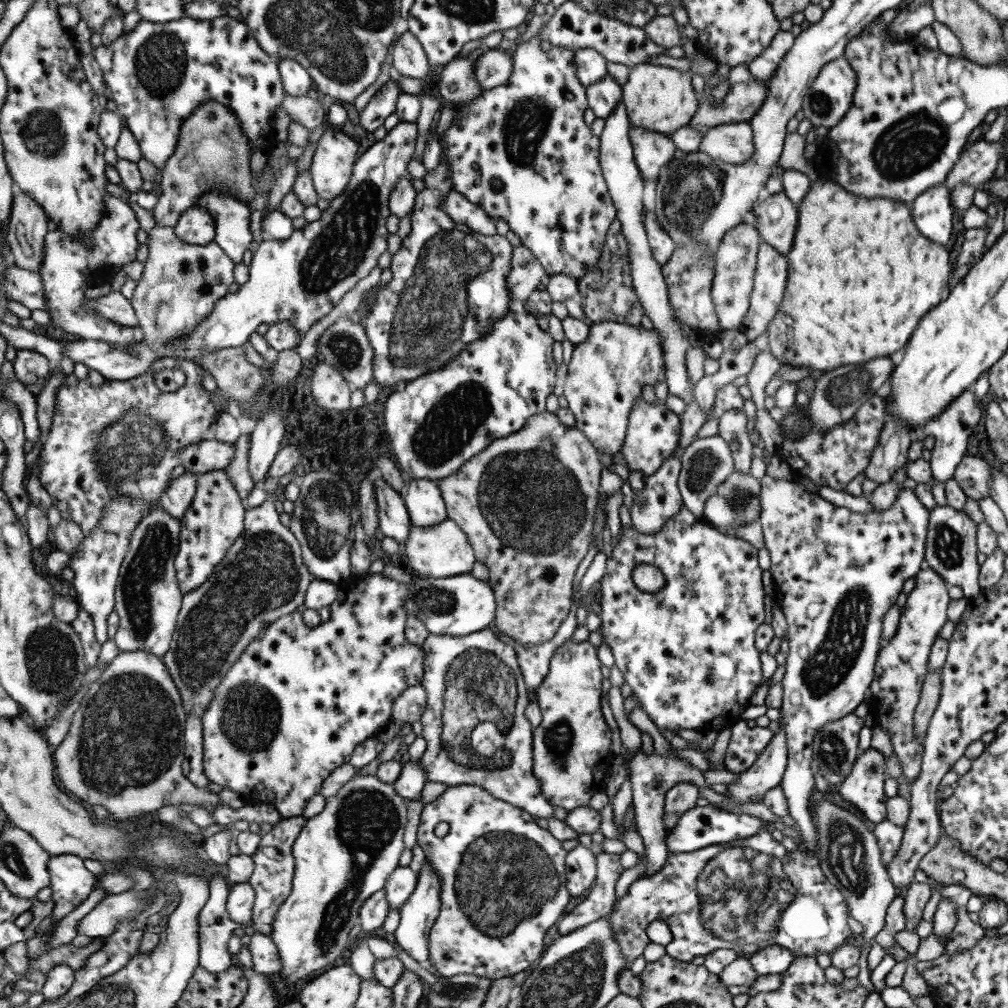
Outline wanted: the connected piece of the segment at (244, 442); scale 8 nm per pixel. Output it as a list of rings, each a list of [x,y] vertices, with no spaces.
[[[252,433],[241,435],[234,442],[234,459],[224,468],[229,475],[231,482],[240,492],[240,496],[244,499],[244,505],[248,510],[247,498],[251,494],[251,490],[256,487],[256,481],[253,480],[252,473],[249,468],[250,448],[252,447]]]

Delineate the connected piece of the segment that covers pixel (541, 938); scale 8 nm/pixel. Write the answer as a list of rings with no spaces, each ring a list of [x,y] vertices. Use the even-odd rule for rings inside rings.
[[[457,785],[447,786],[445,791],[434,801],[425,805],[423,815],[421,815],[421,825],[418,829],[418,842],[427,860],[437,869],[438,875],[442,880],[441,900],[442,909],[437,917],[431,934],[429,935],[429,954],[431,969],[440,971],[445,976],[457,976],[474,974],[482,978],[501,979],[507,976],[513,976],[520,972],[525,972],[533,962],[538,961],[545,952],[545,936],[551,926],[557,924],[557,920],[565,914],[567,906],[571,904],[571,894],[569,894],[568,877],[567,877],[567,858],[568,849],[565,843],[558,838],[554,838],[549,829],[537,826],[536,818],[525,809],[511,804],[509,801],[499,800],[493,796],[486,788],[477,785]],[[441,822],[449,825],[448,833],[444,836],[437,836],[435,828]]]

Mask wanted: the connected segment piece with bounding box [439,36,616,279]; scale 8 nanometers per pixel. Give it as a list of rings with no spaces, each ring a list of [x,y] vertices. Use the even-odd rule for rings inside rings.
[[[537,36],[530,37],[526,42],[516,43],[515,55],[513,55],[513,75],[507,80],[507,84],[489,90],[483,90],[483,95],[475,99],[473,103],[452,106],[458,112],[456,121],[443,133],[440,143],[446,152],[452,168],[452,179],[454,190],[459,192],[466,200],[473,202],[490,217],[505,219],[510,230],[519,235],[521,244],[533,251],[538,261],[545,267],[549,275],[563,273],[577,279],[589,274],[593,269],[599,267],[601,247],[605,233],[613,219],[616,218],[616,208],[608,194],[607,182],[604,180],[601,168],[600,138],[592,132],[592,128],[585,122],[585,111],[588,106],[588,88],[581,84],[577,75],[577,54],[575,50],[563,48],[562,46],[551,47],[547,52],[540,48],[540,40]]]

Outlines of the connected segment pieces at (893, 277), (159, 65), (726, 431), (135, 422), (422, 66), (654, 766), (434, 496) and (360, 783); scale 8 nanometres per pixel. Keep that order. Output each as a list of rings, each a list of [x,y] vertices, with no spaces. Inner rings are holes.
[[[828,180],[814,182],[798,209],[795,232],[792,238],[791,248],[786,252],[787,274],[782,299],[775,316],[770,320],[767,331],[768,351],[783,364],[793,368],[809,368],[821,371],[830,371],[846,364],[859,364],[869,358],[877,356],[889,356],[895,350],[903,348],[905,340],[911,336],[913,328],[917,326],[919,318],[931,310],[937,302],[943,298],[943,290],[947,288],[947,278],[950,277],[953,265],[949,263],[947,251],[941,244],[937,244],[924,236],[915,228],[912,221],[912,212],[909,204],[901,203],[893,199],[880,197],[859,197],[847,193],[834,182]]]
[[[226,14],[213,20],[197,20],[189,16],[168,23],[142,20],[135,30],[122,34],[110,46],[97,47],[93,54],[104,75],[105,85],[111,91],[110,98],[117,105],[126,127],[140,144],[143,158],[150,160],[161,172],[179,150],[184,124],[191,118],[195,108],[207,100],[228,105],[237,112],[237,116],[241,116],[246,136],[253,142],[252,150],[264,148],[269,151],[278,143],[271,118],[285,98],[280,61],[261,48],[255,33],[243,20]]]
[[[742,409],[722,412],[717,419],[717,435],[727,444],[734,470],[748,474],[753,445],[747,437],[747,417]]]
[[[165,356],[157,359],[148,371],[126,381],[105,379],[96,387],[88,385],[87,377],[77,379],[74,387],[67,387],[63,381],[56,394],[57,411],[51,429],[44,438],[39,461],[39,481],[51,496],[52,504],[59,510],[61,518],[75,521],[84,530],[85,536],[93,536],[92,532],[104,519],[104,508],[116,498],[114,492],[151,503],[154,508],[146,510],[144,516],[153,510],[164,509],[163,498],[171,486],[173,469],[181,466],[180,452],[213,436],[213,426],[219,414],[213,404],[213,394],[201,386],[204,376],[202,366],[193,360]],[[165,368],[182,370],[186,374],[186,383],[176,391],[159,390],[155,384],[155,374]]]
[[[405,30],[392,47],[392,70],[398,75],[412,79],[425,79],[431,73],[431,62],[424,46],[410,31]]]
[[[641,749],[629,759],[629,781],[632,790],[632,807],[634,808],[634,824],[637,834],[642,838],[644,848],[645,870],[642,875],[655,875],[663,867],[668,850],[665,837],[668,830],[664,826],[664,794],[675,784],[680,782],[691,783],[693,786],[709,787],[713,791],[729,795],[729,790],[724,783],[706,784],[704,776],[699,769],[688,765],[681,759],[670,756],[660,756],[655,753],[643,755]]]
[[[412,479],[405,499],[415,525],[432,527],[448,519],[443,492],[440,484],[433,479]]]
[[[370,774],[356,775],[337,796],[327,799],[327,806],[321,815],[308,820],[293,845],[296,873],[292,893],[281,905],[270,934],[282,960],[282,969],[278,976],[284,978],[283,982],[287,986],[293,986],[313,972],[327,968],[345,952],[349,932],[359,924],[359,910],[364,902],[377,891],[383,891],[389,876],[399,867],[399,858],[407,847],[404,834],[408,820],[406,798],[397,792],[394,784],[386,783],[377,775]]]

